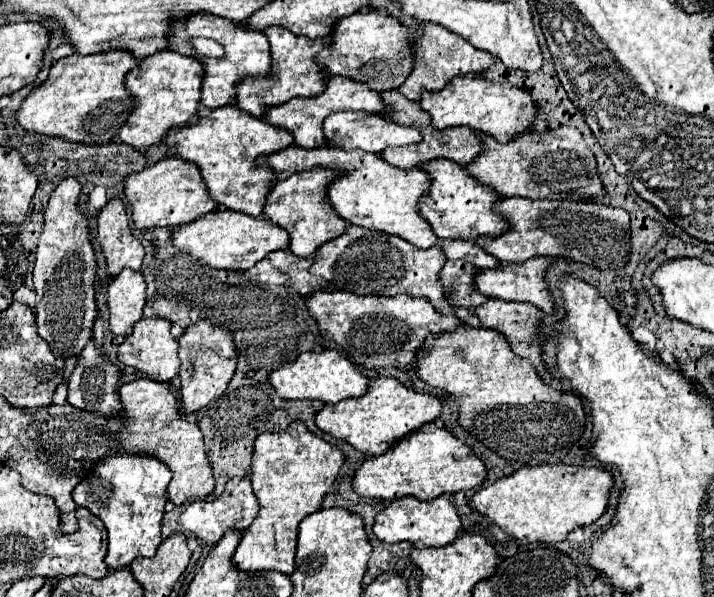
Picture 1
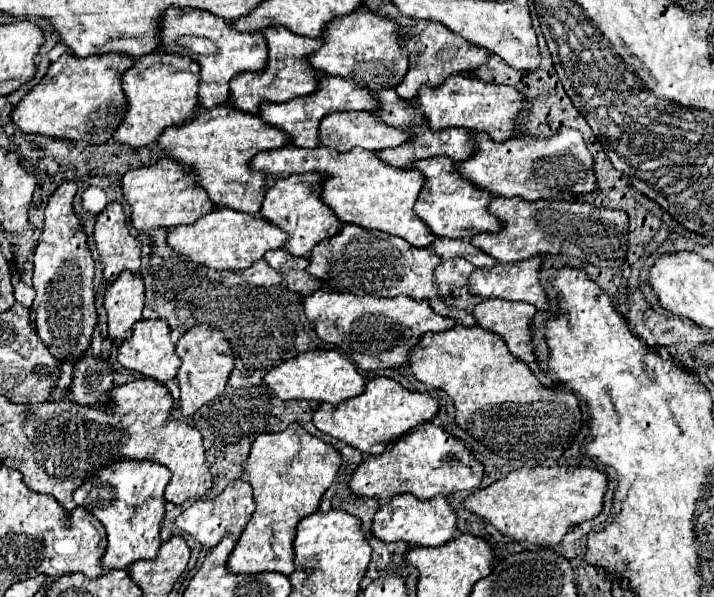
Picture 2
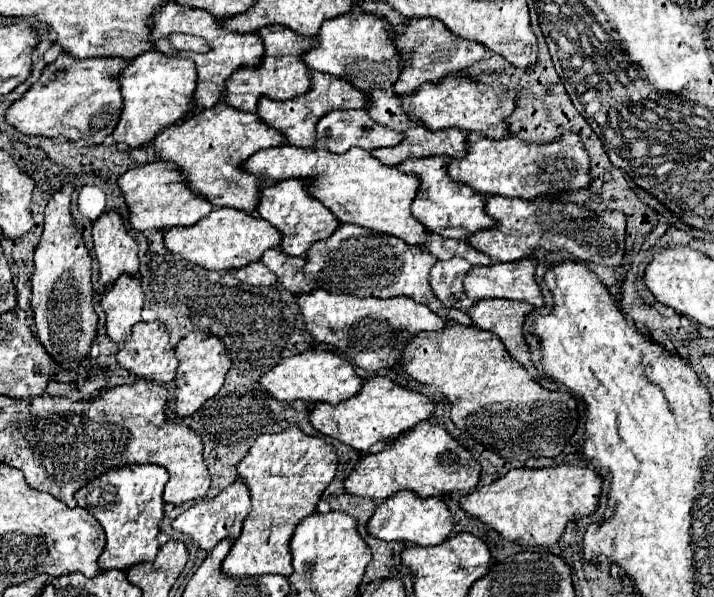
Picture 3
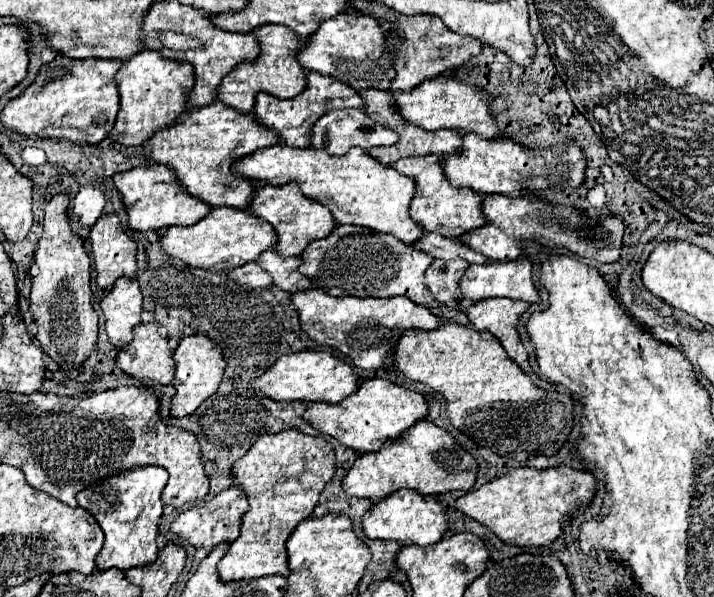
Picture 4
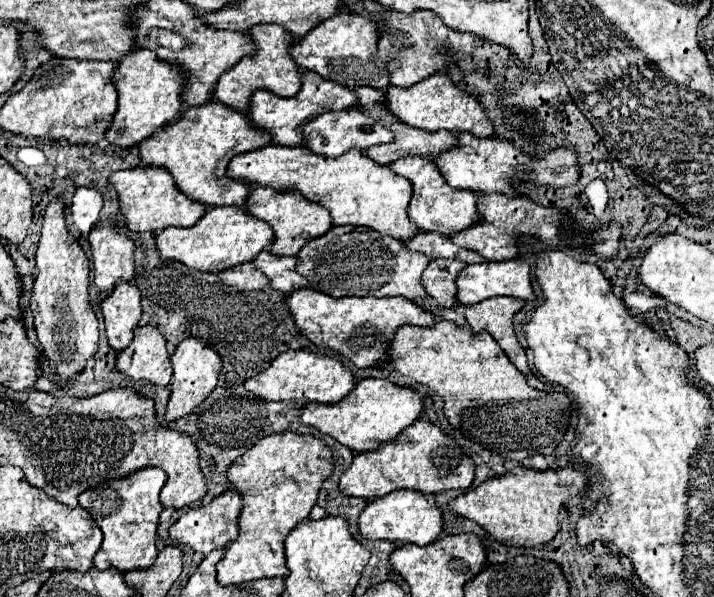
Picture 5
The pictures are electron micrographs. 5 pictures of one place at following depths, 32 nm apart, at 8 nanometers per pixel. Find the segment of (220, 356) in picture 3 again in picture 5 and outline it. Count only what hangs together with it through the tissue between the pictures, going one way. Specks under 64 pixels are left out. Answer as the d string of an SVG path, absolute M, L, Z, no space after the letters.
M186 338L178 344L176 352L172 354L172 368L174 368L174 376L170 382L172 394L170 394L168 410L166 410L168 420L176 420L176 418L190 414L200 402L204 402L212 394L212 390L216 388L218 378L220 378L222 360L220 360L218 352L214 348L210 348L210 344L206 340Z

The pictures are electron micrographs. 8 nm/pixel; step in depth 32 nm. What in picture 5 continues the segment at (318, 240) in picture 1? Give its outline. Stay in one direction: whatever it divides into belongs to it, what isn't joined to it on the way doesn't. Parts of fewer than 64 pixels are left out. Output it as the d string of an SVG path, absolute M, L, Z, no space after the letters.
M268 186L254 188L246 202L246 210L252 216L268 222L274 228L276 240L270 244L270 250L278 256L298 256L300 248L308 240L312 240L316 236L324 236L332 228L332 218L328 216L328 210L320 208L320 204L312 204L310 200L304 200L304 196L300 196L294 190L280 192L280 190L268 188Z

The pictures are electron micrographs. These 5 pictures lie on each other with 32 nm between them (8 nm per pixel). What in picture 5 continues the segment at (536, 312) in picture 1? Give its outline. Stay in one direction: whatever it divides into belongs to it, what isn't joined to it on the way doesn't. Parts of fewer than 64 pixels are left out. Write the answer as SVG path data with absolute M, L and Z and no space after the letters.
M498 296L468 306L464 314L472 332L490 332L506 352L510 362L516 364L516 368L520 368L520 372L524 372L530 378L532 372L528 368L526 352L520 346L514 332L514 314L522 308L524 308L524 300Z

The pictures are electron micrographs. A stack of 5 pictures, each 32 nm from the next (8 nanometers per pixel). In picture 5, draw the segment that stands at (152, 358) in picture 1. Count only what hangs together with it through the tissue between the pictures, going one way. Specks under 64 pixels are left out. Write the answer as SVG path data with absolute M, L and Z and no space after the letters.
M152 324L134 328L134 340L130 342L128 348L124 348L118 354L116 368L120 372L124 372L126 376L130 376L132 380L136 380L136 382L146 380L146 382L152 382L152 384L158 384L158 386L168 386L174 372L172 372L172 364L170 364L170 354L166 350L164 334L156 326L152 326Z

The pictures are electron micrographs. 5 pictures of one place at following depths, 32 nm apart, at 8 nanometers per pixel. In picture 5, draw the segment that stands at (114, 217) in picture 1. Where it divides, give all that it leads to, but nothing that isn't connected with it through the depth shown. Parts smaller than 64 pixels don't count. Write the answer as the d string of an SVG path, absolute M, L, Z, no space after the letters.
M100 220L88 234L98 290L110 294L118 280L134 278L134 242L116 230L116 220Z

